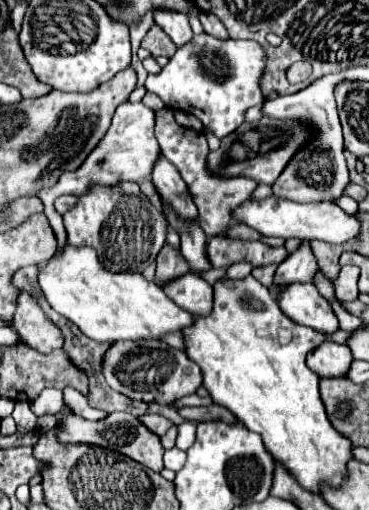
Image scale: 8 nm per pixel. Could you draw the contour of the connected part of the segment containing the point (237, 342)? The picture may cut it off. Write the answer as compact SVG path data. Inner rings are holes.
M228 275L218 279L214 283L214 307L210 315L196 315L192 327L182 329L184 351L202 369L202 385L208 389L214 403L228 407L240 423L244 423L250 431L260 433L268 453L292 471L298 483L312 493L320 493L320 483L340 485L346 473L346 463L352 459L352 443L332 429L318 393L320 377L304 365L304 359L306 353L320 343L332 341L344 344L350 335L351 331L342 329L330 335L316 333L312 327L294 323L282 313L270 289L252 275L244 279L230 279Z

